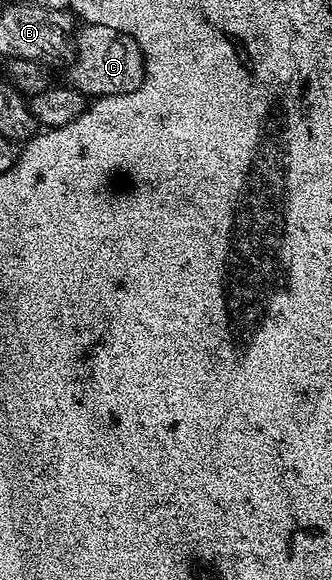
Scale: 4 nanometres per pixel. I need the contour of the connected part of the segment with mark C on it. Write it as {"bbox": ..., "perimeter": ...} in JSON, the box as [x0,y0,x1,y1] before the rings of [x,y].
{"bbox":[69,24,146,98],"perimeter":[[[86,24],[77,29],[74,54],[69,61],[69,87],[80,90],[87,98],[115,96],[121,92],[135,92],[146,73],[140,46],[131,36],[112,30],[112,26]]]}

